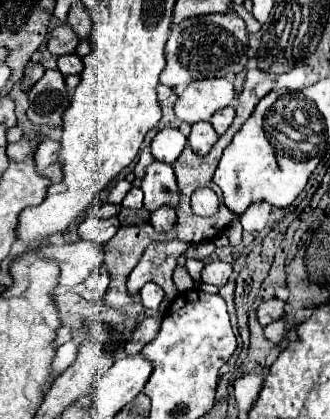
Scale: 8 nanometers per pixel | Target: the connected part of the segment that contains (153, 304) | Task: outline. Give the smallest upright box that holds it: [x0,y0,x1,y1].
[139,284,163,310]

